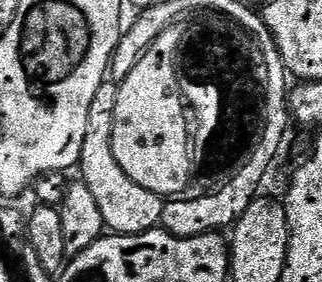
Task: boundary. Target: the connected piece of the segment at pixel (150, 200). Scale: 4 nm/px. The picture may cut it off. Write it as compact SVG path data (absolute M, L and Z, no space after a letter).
M104 82L100 90L96 90L92 98L92 106L88 109L88 128L84 130L84 146L80 146L80 158L77 171L82 171L80 183L88 188L100 210L100 218L104 218L106 228L120 236L131 236L147 232L159 227L162 222L163 197L156 195L143 186L138 186L132 178L128 178L113 154L113 110L119 85Z

